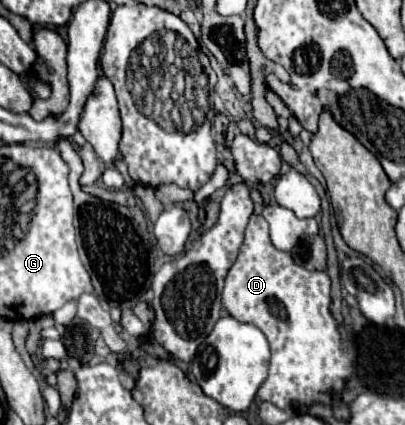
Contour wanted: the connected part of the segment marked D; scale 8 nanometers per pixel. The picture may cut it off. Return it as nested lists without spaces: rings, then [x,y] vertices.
[[[260,214],[250,216],[240,254],[226,276],[222,304],[228,310],[228,314],[234,316],[236,320],[258,326],[270,342],[270,350],[272,350],[270,372],[258,390],[258,398],[262,402],[272,402],[278,408],[288,408],[294,402],[306,406],[312,402],[328,404],[328,392],[330,398],[332,398],[332,388],[334,392],[340,392],[342,388],[340,384],[346,382],[350,376],[352,354],[340,348],[340,332],[334,316],[330,314],[330,278],[326,272],[306,270],[298,266],[290,258],[290,252],[282,252],[274,248],[274,244],[268,238],[268,222]]]

